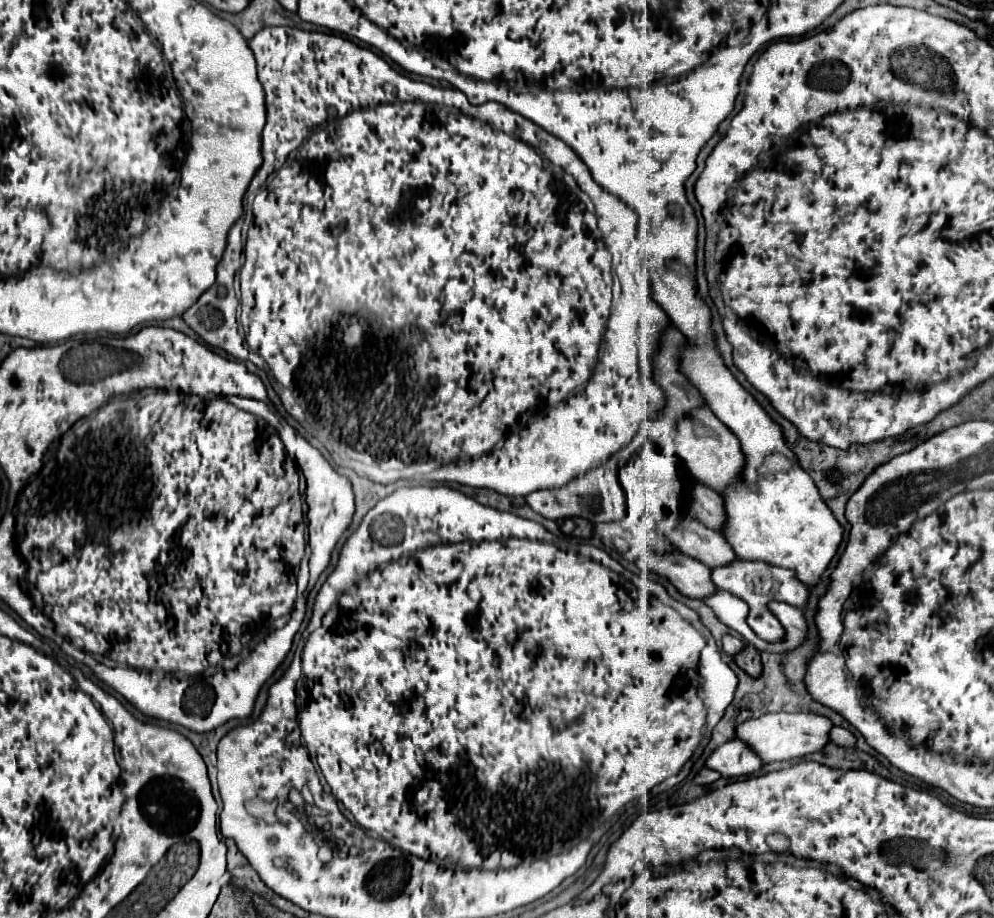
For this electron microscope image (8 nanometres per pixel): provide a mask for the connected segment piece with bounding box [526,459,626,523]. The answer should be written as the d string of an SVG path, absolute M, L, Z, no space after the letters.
M612 459L612 471L606 467L590 469L590 473L582 473L562 485L562 489L538 489L538 493L530 493L526 503L546 519L562 519L562 517L584 517L592 523L606 523L606 521L620 521L626 517L626 495L618 481L620 459Z

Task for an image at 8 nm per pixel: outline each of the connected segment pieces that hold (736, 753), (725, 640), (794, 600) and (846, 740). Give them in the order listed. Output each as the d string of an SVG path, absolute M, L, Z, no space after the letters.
M732 739L710 753L706 767L718 771L722 777L742 777L758 771L762 767L762 759L752 749L746 749L742 741Z
M722 635L722 649L724 649L724 653L736 655L738 651L742 651L742 647L744 647L742 639L732 637L732 635Z
M742 559L732 561L730 565L722 565L718 569L712 569L712 581L718 589L730 591L748 603L750 621L756 619L754 615L764 613L764 601L776 599L776 601L790 603L794 607L804 607L806 599L808 599L808 589L806 589L806 585L802 585L802 581L798 581L794 571L766 565L764 561L742 561Z
M834 727L834 729L830 729L830 741L834 741L840 747L854 747L856 737L844 727Z

